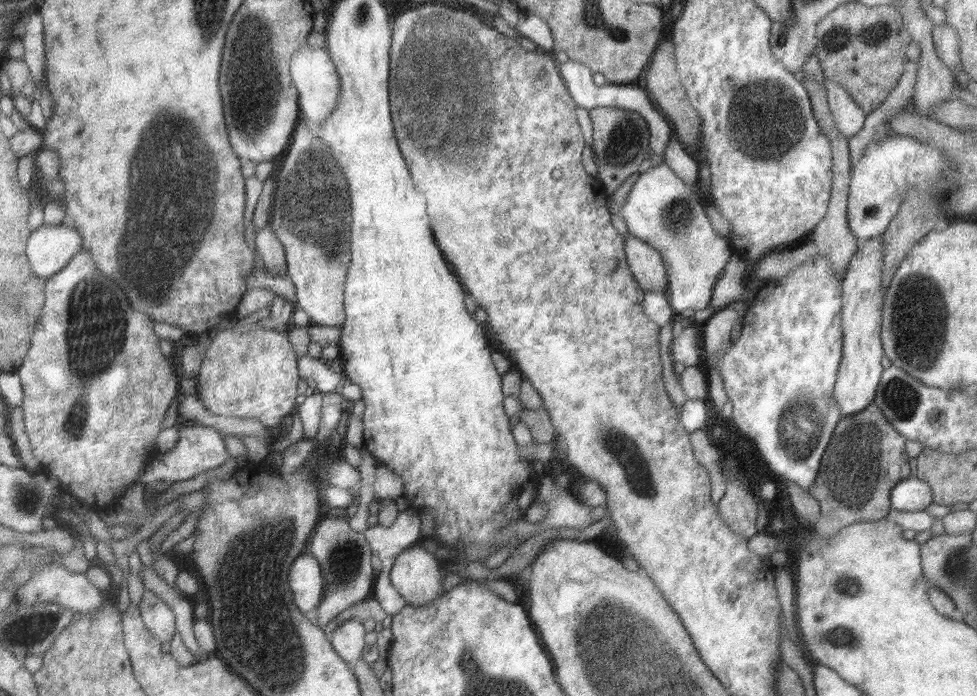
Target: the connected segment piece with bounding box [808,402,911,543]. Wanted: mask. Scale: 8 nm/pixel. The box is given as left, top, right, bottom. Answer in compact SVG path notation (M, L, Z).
M874 402L858 414L841 418L822 456L816 481L808 489L820 503L821 515L813 528L821 543L855 522L886 517L891 510L892 488L910 476L906 441Z

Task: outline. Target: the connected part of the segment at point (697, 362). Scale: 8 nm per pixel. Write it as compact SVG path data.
M692 322L682 333L673 338L670 352L674 364L682 363L685 367L701 366L707 352L703 347L702 328L700 324Z

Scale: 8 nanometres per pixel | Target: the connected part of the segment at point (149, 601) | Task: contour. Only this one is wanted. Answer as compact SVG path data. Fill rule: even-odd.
M148 587L144 589L139 606L146 626L162 642L172 642L179 632L178 618L174 608L153 588L148 589Z

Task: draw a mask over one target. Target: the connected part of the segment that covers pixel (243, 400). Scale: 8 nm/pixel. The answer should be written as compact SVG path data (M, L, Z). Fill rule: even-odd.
M263 321L218 332L198 376L198 395L218 416L257 419L266 427L278 427L284 423L286 416L292 415L298 409L303 400L300 395L300 380L303 379L300 375L300 356L292 343L290 332L267 328L263 326Z

